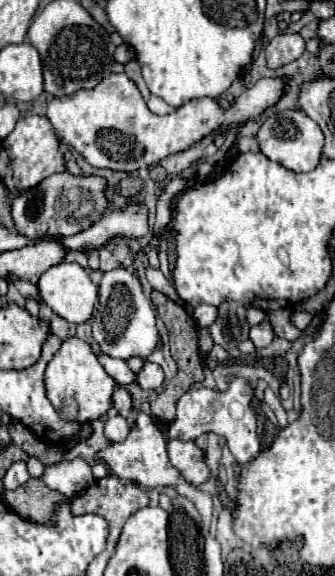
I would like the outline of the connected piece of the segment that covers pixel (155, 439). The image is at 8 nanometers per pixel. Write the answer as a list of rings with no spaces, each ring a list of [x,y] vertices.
[[[139,414],[135,420],[135,426],[131,428],[127,440],[123,444],[107,444],[105,448],[101,448],[97,452],[97,460],[103,462],[113,476],[121,478],[121,480],[129,480],[129,482],[137,482],[137,486],[145,486],[145,488],[159,488],[159,486],[173,486],[177,490],[179,496],[191,500],[195,504],[195,508],[199,510],[205,528],[209,528],[211,524],[211,516],[213,516],[213,502],[211,496],[197,490],[191,482],[187,482],[177,468],[171,466],[169,456],[167,456],[167,444],[163,434],[159,432],[159,428],[155,426],[153,418],[147,414]]]

